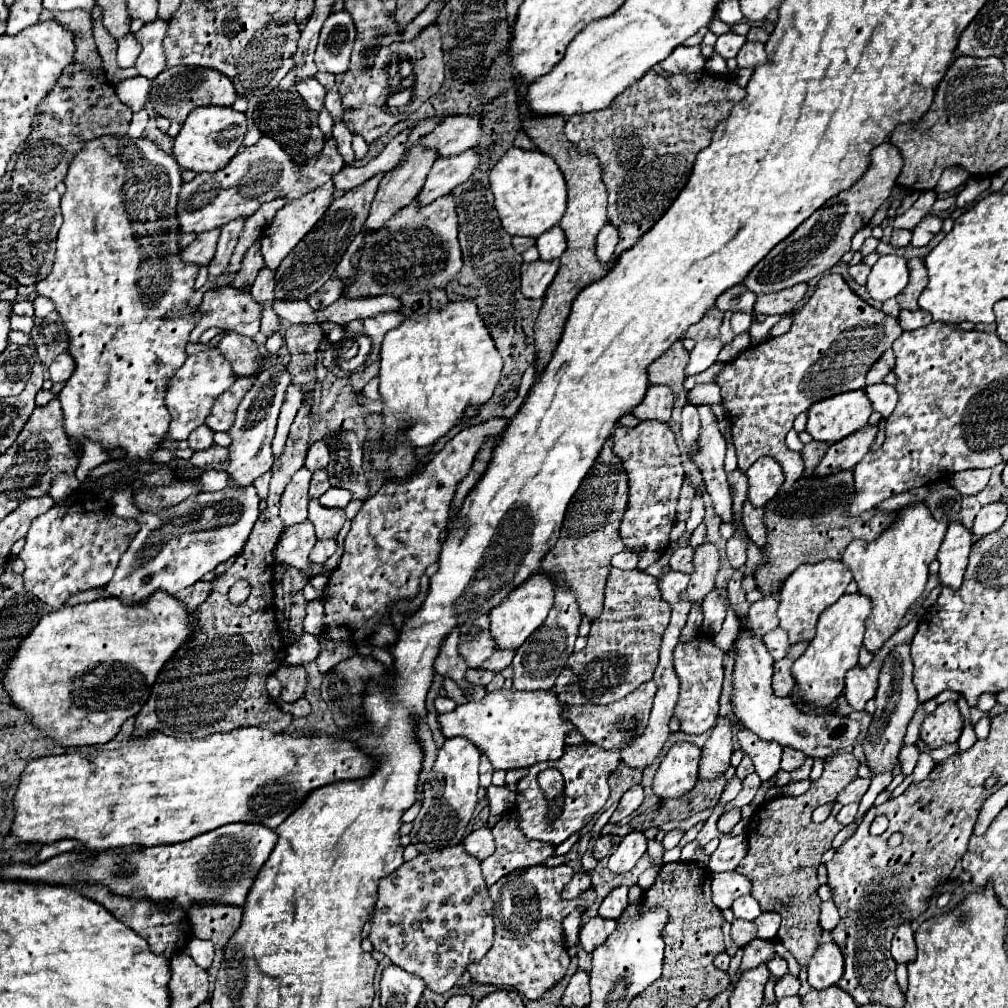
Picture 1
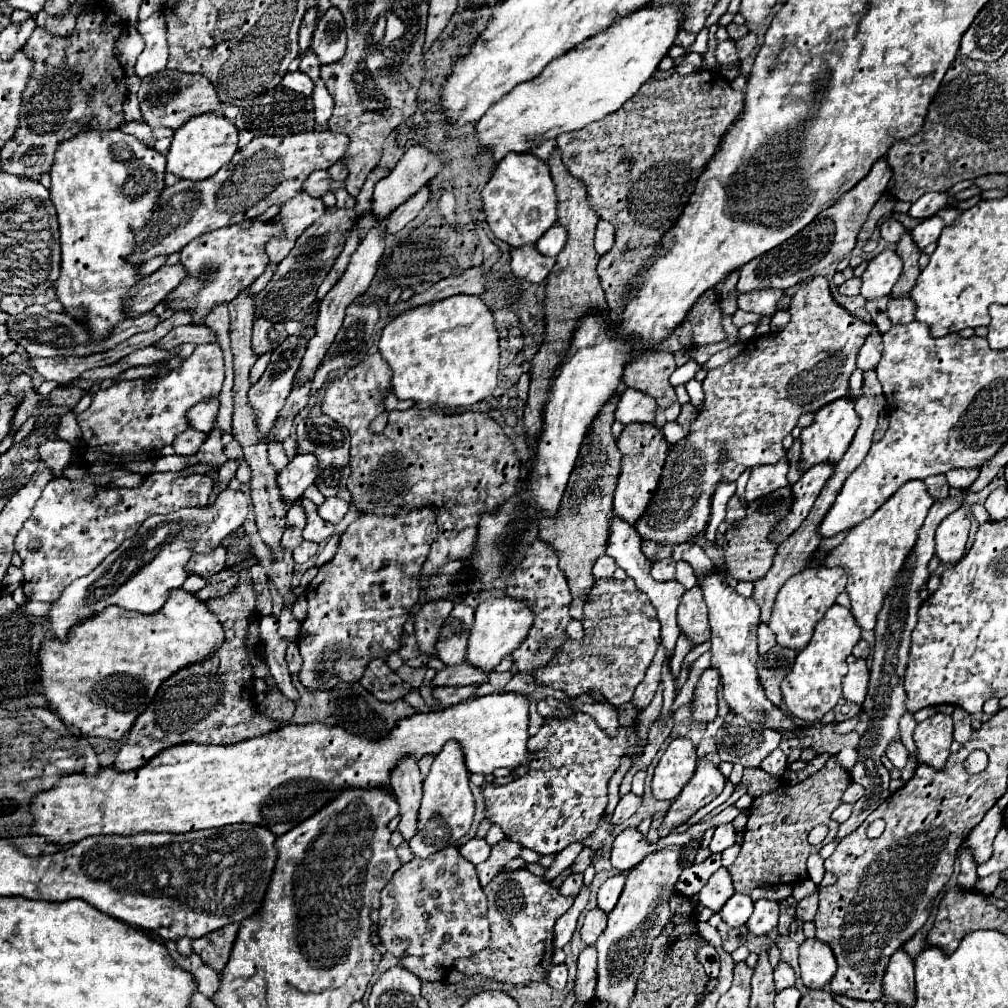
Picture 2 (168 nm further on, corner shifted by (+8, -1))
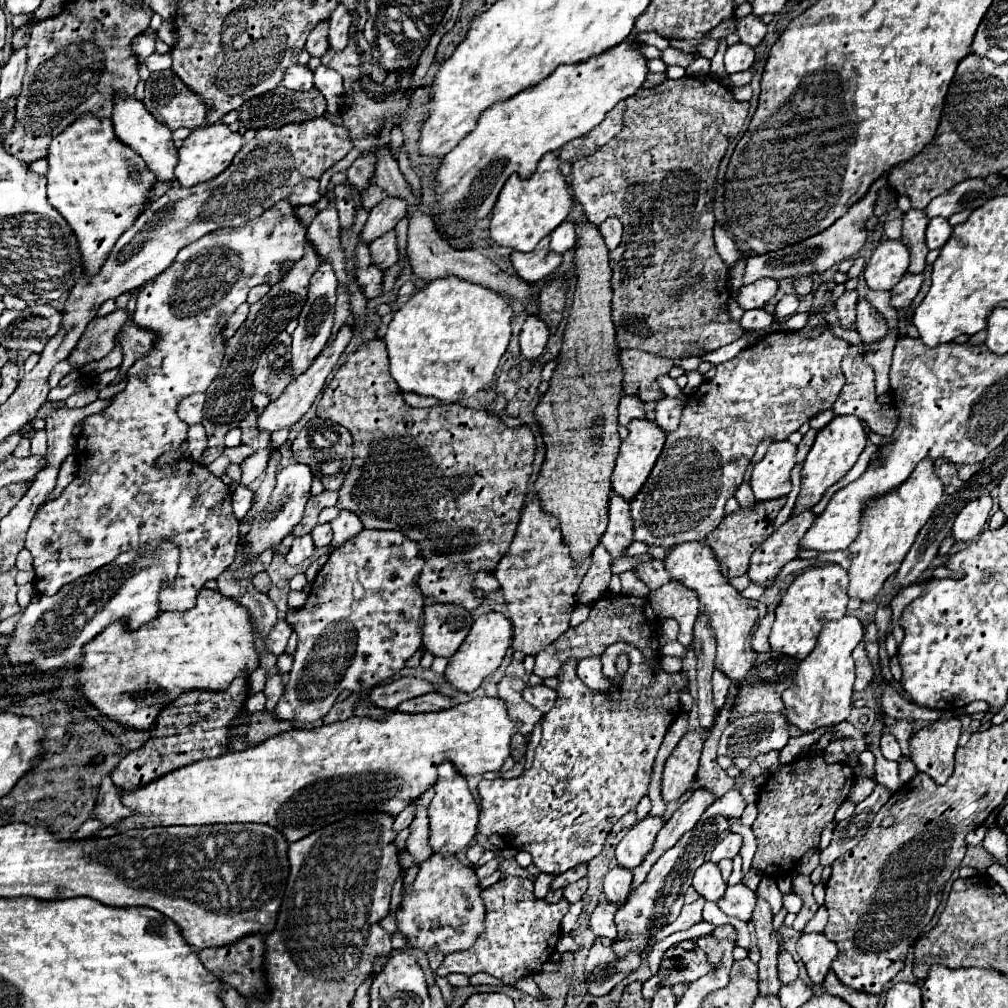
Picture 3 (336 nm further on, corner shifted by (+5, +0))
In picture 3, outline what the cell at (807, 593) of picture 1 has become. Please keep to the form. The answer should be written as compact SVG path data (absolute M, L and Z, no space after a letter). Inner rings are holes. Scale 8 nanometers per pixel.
M827 564L819 568L809 568L807 572L799 574L793 584L783 594L777 610L775 610L775 622L771 628L769 644L775 652L781 652L785 656L793 656L797 660L803 660L811 654L811 650L817 644L817 636L821 628L831 622L839 620L847 612L847 572L837 564Z

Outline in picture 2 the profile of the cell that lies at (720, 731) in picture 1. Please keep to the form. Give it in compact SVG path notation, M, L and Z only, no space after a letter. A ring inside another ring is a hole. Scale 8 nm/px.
M702 757L698 761L694 777L688 781L680 797L668 809L660 825L660 837L666 837L678 825L684 825L690 815L694 815L700 807L716 799L724 789L724 783L726 777L720 773L720 769L714 763L706 761L706 757Z

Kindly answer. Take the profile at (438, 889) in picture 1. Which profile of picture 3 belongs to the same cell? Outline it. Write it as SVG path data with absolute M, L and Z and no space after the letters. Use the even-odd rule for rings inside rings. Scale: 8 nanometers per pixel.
M433 854L419 868L411 890L403 892L397 920L399 932L409 938L409 944L415 950L441 950L443 954L449 954L469 948L485 926L485 906L481 904L481 888L475 872L463 866L455 856Z

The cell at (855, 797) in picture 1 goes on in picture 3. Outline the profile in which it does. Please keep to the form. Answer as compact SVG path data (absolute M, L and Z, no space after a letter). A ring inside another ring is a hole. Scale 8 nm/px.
M857 778L855 786L853 786L851 794L849 794L849 800L857 802L857 804L863 802L873 792L873 786L875 786L875 782L871 778Z

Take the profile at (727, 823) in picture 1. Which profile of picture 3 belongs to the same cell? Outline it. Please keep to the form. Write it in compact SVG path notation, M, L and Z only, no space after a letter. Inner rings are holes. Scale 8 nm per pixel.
M729 832L729 834L715 846L715 850L713 850L713 854L711 854L711 862L717 864L719 860L735 858L735 856L739 854L741 846L743 846L743 838L741 838L739 834L735 834L735 832Z

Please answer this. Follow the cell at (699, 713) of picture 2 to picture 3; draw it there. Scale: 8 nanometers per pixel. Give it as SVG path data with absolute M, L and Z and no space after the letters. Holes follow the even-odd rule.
M721 670L713 672L713 696L715 696L715 708L717 710L721 710L721 706L725 704L725 698L727 698L727 692L729 692L731 684L733 682Z

